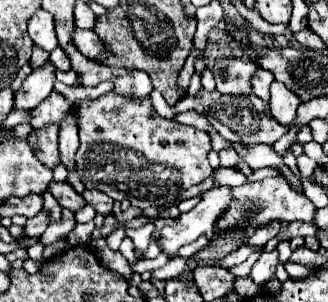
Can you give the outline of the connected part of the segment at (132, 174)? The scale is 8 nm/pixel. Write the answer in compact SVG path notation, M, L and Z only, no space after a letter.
M109 92L97 100L83 100L77 108L79 118L79 142L81 142L81 168L77 174L87 190L99 190L111 196L115 202L129 200L135 208L161 206L165 202L175 200L181 192L185 192L193 184L201 184L213 172L207 152L211 150L209 134L197 130L195 126L183 126L173 120L161 118L149 96L131 98L117 92Z

